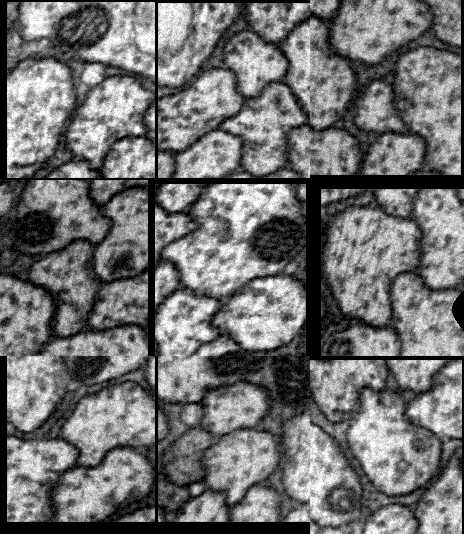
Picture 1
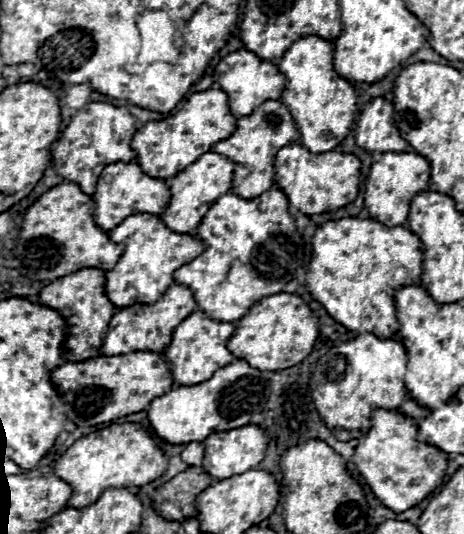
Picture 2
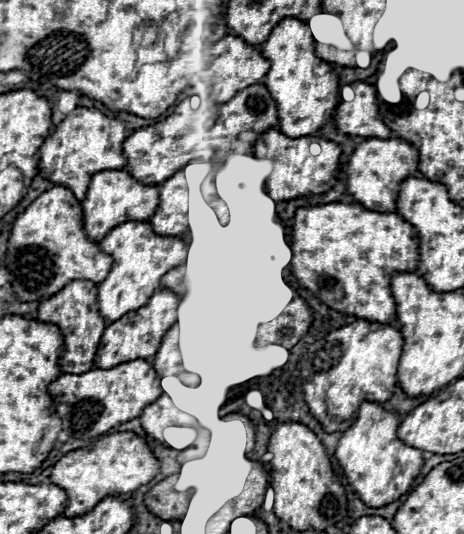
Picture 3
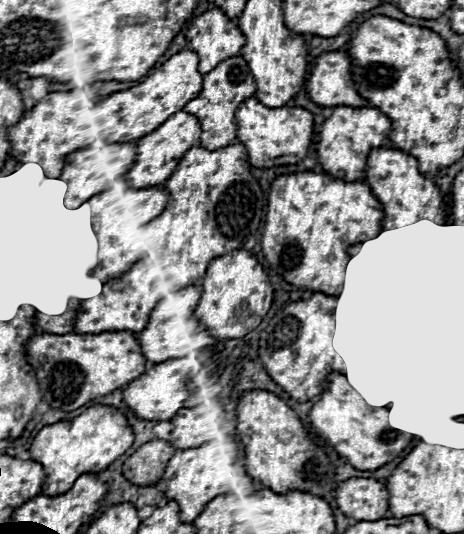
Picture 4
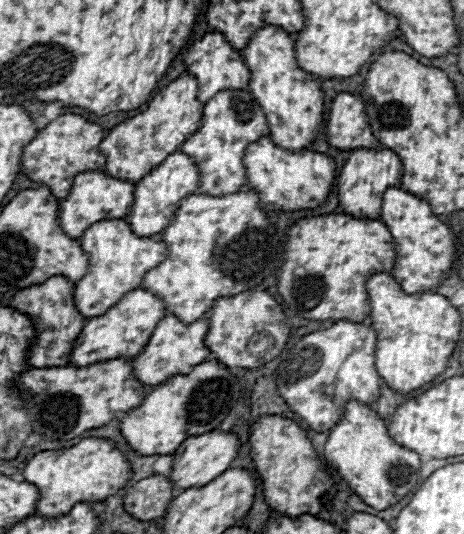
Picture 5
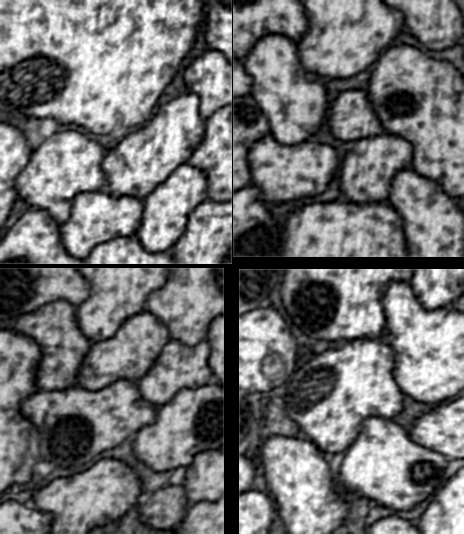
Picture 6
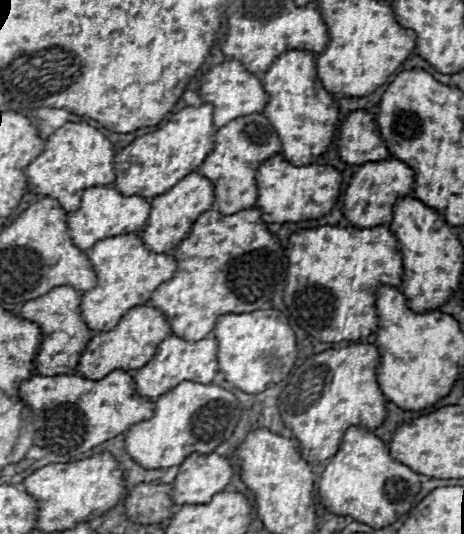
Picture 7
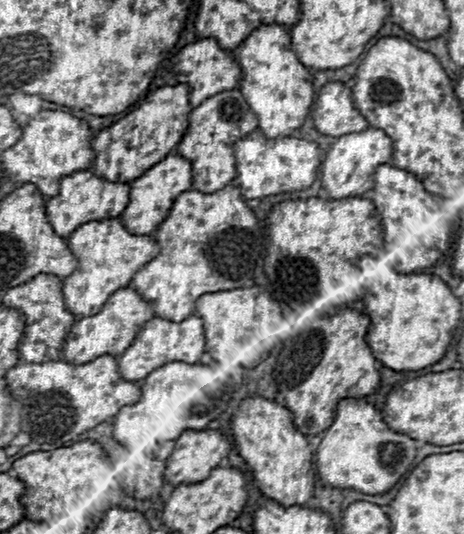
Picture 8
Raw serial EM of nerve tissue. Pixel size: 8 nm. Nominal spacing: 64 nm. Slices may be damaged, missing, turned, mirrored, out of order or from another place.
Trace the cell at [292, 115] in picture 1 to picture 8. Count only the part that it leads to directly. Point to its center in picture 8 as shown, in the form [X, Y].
[223, 120]

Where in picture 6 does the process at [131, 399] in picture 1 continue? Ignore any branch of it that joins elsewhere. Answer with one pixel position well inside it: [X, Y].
[108, 490]

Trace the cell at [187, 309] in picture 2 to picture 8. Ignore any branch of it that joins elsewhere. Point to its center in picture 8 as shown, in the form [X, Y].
[111, 332]

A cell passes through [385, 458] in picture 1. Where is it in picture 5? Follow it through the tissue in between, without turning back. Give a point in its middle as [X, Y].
[372, 466]

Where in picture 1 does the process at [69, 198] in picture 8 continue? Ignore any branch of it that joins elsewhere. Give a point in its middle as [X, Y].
[131, 165]

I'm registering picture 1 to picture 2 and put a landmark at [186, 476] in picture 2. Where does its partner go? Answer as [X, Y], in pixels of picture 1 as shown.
[183, 436]

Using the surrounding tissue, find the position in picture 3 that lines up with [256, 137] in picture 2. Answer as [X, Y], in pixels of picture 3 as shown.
[243, 125]

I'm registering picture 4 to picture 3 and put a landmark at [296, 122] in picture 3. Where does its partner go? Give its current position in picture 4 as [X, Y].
[276, 96]

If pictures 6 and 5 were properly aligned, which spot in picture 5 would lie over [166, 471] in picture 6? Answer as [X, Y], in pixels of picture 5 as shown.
[147, 459]

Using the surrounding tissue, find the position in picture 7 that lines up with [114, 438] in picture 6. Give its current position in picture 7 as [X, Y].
[112, 429]

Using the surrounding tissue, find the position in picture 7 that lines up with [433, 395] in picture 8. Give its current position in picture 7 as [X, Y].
[433, 429]

